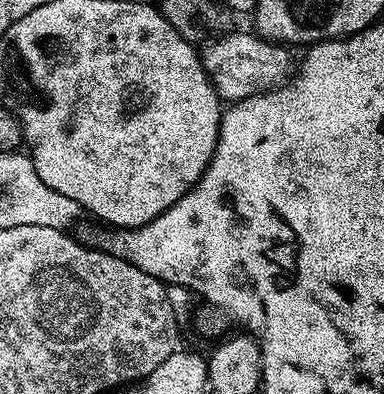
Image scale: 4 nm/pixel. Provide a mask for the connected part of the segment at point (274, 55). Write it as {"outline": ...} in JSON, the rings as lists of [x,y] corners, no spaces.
{"outline":[[[229,30],[226,35],[218,35],[203,44],[200,60],[212,88],[225,104],[231,105],[239,99],[263,95],[265,91],[279,87],[293,74],[294,59],[287,46],[260,38],[255,33]]]}

